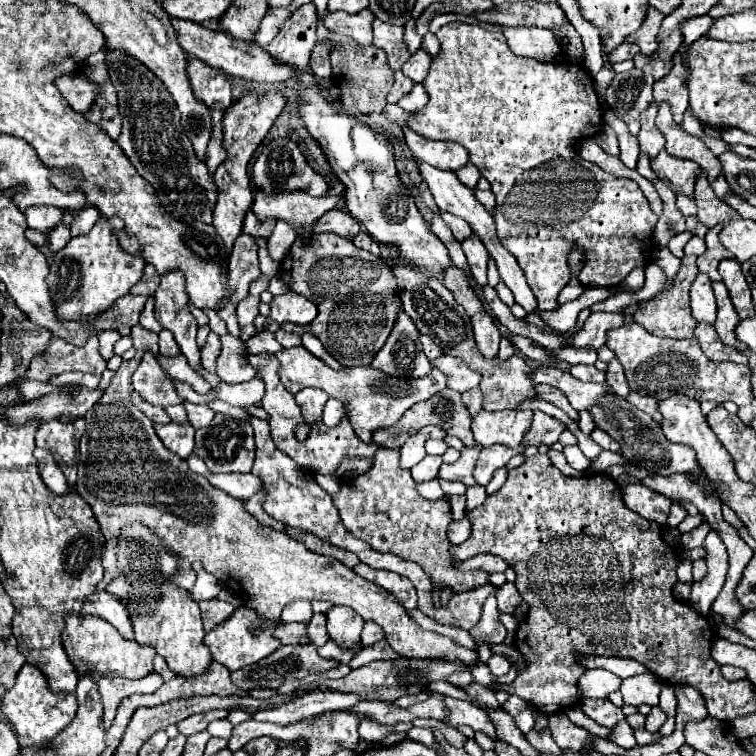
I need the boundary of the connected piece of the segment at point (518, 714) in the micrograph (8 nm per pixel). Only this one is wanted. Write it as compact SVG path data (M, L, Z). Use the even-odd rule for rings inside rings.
M509 696L509 700L503 704L503 708L515 718L517 728L527 734L533 726L535 726L535 718L537 718L537 708L533 708L533 704L521 700L519 696Z

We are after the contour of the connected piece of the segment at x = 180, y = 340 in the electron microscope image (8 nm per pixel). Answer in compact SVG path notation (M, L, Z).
M173 270L161 276L161 284L155 292L155 320L169 332L189 360L195 372L199 372L199 346L195 344L197 322L189 312L189 296L185 292L185 280L181 272Z

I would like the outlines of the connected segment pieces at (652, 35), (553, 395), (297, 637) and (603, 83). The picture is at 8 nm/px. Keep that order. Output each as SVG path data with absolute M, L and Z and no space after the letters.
M649 8L647 16L645 16L645 22L627 40L635 42L641 48L643 54L647 54L647 56L653 54L657 50L657 32L659 32L659 26L661 26L663 18L665 18L663 12L657 12L655 8Z
M535 386L535 390L537 390L537 398L543 398L543 400L555 404L555 406L561 408L563 412L567 412L567 416L573 418L573 420L579 418L579 414L573 412L573 406L571 406L571 404L565 400L565 396L561 394L561 390L557 390L557 388L553 388L553 386Z
M305 622L299 624L281 624L275 628L275 636L281 640L281 644L301 644L307 638L307 626Z
M605 58L605 68L595 76L595 92L597 92L597 96L599 96L599 100L601 100L601 102L605 102L607 84L613 80L613 76L615 76L615 72L611 70L611 64L609 64L609 62L607 62L607 58Z

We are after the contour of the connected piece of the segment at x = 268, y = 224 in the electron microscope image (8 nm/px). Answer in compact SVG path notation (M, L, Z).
M249 210L247 216L245 216L243 232L249 234L249 236L263 236L263 238L269 238L269 232L273 230L273 226L275 226L275 220L273 220L273 218L259 220L259 218Z

